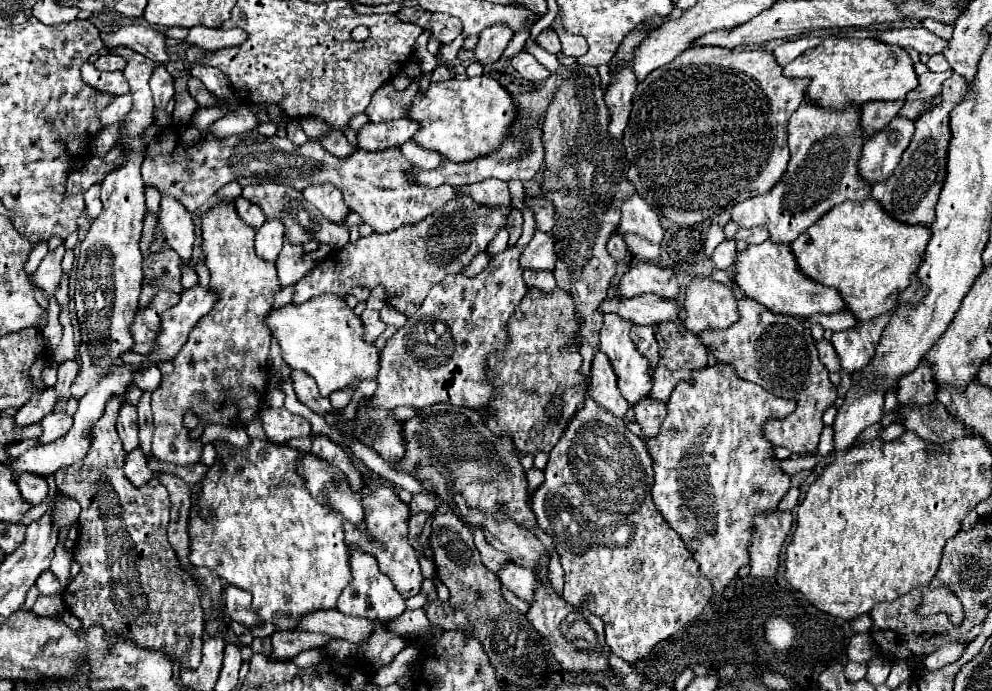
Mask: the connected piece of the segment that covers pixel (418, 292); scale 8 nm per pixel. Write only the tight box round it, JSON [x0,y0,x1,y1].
[292,196,510,316]

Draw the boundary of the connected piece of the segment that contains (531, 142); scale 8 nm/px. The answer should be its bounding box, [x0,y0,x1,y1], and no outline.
[412,128,544,186]

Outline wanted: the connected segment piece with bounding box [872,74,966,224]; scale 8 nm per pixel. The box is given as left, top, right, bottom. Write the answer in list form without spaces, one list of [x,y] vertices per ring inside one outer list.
[[[952,74],[942,84],[942,104],[936,106],[932,112],[926,112],[916,120],[916,132],[910,140],[910,146],[904,150],[902,160],[896,172],[872,186],[872,196],[882,204],[882,208],[896,220],[908,224],[932,224],[934,222],[934,206],[940,196],[942,184],[946,180],[946,160],[948,160],[948,146],[950,146],[950,112],[960,104],[966,96],[966,82],[962,76]]]

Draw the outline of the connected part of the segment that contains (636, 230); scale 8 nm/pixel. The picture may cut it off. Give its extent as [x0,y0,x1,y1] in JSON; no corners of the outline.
[620,194,664,244]

